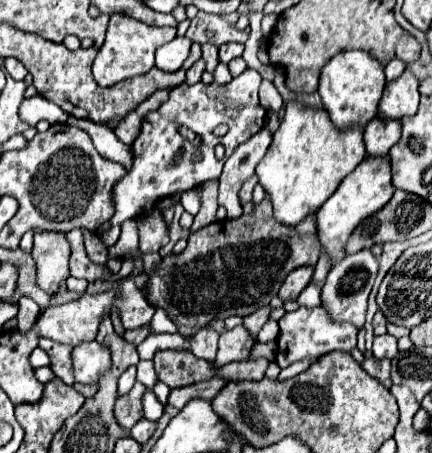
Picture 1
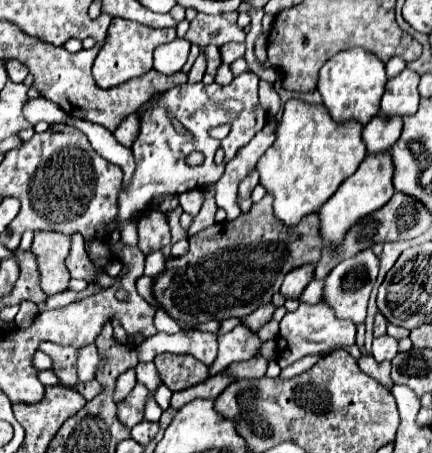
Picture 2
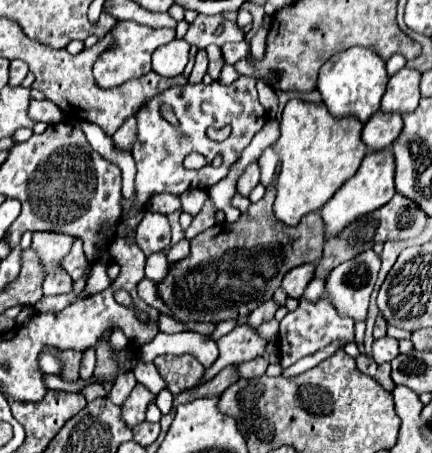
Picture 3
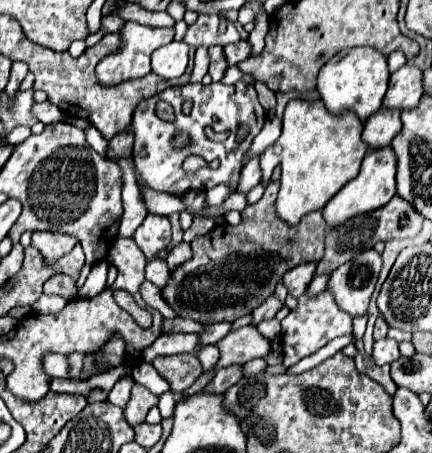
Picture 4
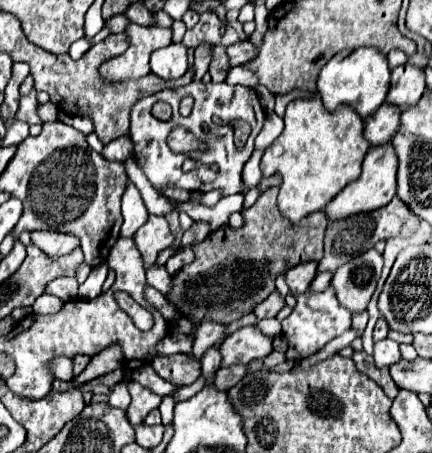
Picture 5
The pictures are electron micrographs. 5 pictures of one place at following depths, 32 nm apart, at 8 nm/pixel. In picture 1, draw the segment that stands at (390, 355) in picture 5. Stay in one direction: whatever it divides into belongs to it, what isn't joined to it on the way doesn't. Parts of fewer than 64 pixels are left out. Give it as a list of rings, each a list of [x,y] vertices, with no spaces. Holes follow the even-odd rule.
[[[384,334],[384,336],[376,336],[374,338],[374,346],[372,346],[372,354],[376,360],[382,360],[382,358],[394,358],[398,354],[398,346],[396,346],[396,338],[390,336],[390,334]]]

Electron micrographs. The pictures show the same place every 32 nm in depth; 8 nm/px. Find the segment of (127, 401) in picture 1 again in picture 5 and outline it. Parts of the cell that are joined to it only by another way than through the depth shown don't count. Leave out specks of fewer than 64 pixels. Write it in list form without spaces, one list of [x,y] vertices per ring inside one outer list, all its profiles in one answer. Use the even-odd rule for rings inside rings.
[[[128,380],[128,392],[132,396],[132,404],[126,410],[126,416],[128,416],[132,426],[138,426],[148,416],[148,412],[152,412],[152,410],[156,410],[160,406],[162,396],[158,396],[152,390],[144,388],[136,380]]]

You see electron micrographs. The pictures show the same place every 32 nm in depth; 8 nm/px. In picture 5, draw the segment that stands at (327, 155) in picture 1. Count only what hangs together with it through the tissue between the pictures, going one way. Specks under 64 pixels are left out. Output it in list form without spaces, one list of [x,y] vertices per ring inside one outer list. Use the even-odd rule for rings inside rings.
[[[314,94],[312,98],[292,100],[286,108],[284,122],[286,122],[284,132],[276,138],[276,142],[270,148],[266,148],[266,152],[262,156],[262,172],[266,178],[272,174],[282,176],[278,208],[292,222],[298,222],[304,216],[322,210],[346,184],[354,182],[360,176],[362,160],[364,160],[370,144],[362,136],[362,118],[360,118],[360,114],[356,114],[354,108],[340,106],[340,108],[336,108],[336,112],[328,112],[318,94]]]

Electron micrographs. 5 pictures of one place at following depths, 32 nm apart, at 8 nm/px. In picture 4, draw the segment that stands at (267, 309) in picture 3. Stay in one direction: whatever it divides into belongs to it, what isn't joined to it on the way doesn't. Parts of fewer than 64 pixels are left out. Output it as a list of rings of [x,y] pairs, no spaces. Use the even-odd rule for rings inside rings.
[[[272,294],[266,302],[262,302],[258,308],[254,308],[254,312],[252,312],[252,316],[254,316],[254,326],[260,322],[260,320],[268,320],[268,318],[274,318],[276,316],[276,312],[280,310],[284,306],[284,302],[280,302],[278,298],[276,298],[276,294]]]

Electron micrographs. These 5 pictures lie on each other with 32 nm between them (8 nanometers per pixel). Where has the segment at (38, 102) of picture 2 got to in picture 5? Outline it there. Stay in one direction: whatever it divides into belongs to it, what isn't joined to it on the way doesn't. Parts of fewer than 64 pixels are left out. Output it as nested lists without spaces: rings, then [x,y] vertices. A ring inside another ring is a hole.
[[[48,102],[48,104],[40,104],[40,106],[38,106],[38,114],[40,114],[40,118],[42,118],[44,122],[58,120],[58,108],[56,108],[52,102]]]

